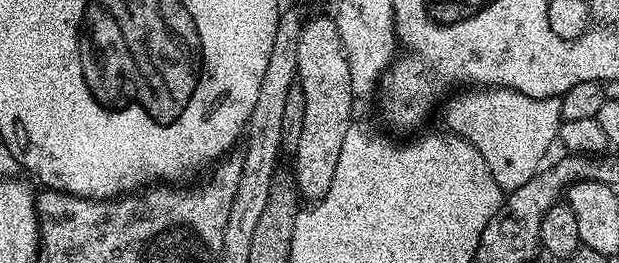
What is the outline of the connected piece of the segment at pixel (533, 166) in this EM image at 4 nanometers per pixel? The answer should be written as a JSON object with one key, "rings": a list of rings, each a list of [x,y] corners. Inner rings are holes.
{"rings":[[[482,87],[462,91],[465,92],[455,96],[445,107],[445,123],[449,126],[446,128],[452,134],[475,145],[475,149],[479,149],[483,161],[487,161],[487,165],[491,169],[491,177],[495,177],[502,192],[508,193],[519,189],[519,185],[527,185],[527,181],[531,181],[531,177],[535,177],[537,172],[542,170],[543,164],[546,162],[545,154],[552,149],[553,143],[555,147],[558,142],[563,122],[560,98],[536,99],[513,91],[509,87]]]}

